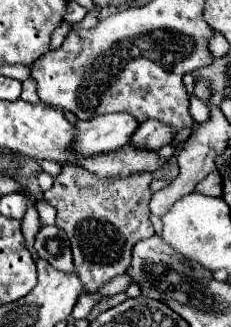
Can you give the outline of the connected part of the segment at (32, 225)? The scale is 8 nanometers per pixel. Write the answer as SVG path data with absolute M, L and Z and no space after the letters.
M29 194L27 211L21 223L21 230L26 241L26 247L31 253L34 262L36 262L39 256L36 253L33 245L35 242L36 235L41 228L41 224L39 221L38 212L33 206L33 201L35 201L35 197L32 194Z

